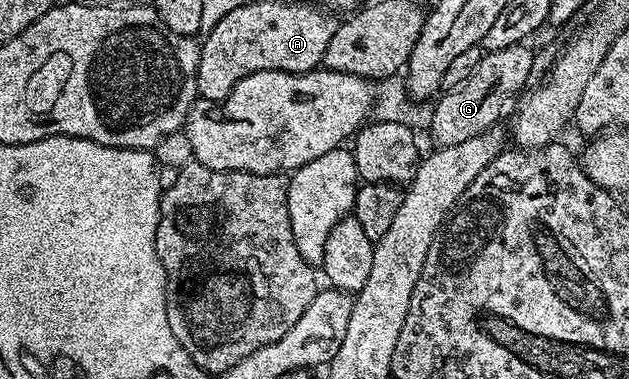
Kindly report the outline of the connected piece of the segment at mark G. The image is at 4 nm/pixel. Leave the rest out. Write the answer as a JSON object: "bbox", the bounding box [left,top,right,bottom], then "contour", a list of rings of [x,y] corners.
{"bbox":[429,43,536,146],"contour":[[[524,43],[501,47],[501,51],[484,52],[481,63],[477,63],[477,71],[473,71],[473,75],[469,75],[465,83],[446,90],[434,102],[429,134],[431,133],[436,146],[465,143],[465,139],[484,136],[490,130],[487,129],[490,125],[495,125],[502,119],[503,112],[507,108],[510,110],[516,98],[524,92],[523,84],[531,81],[536,50],[529,46],[530,44]]]}

